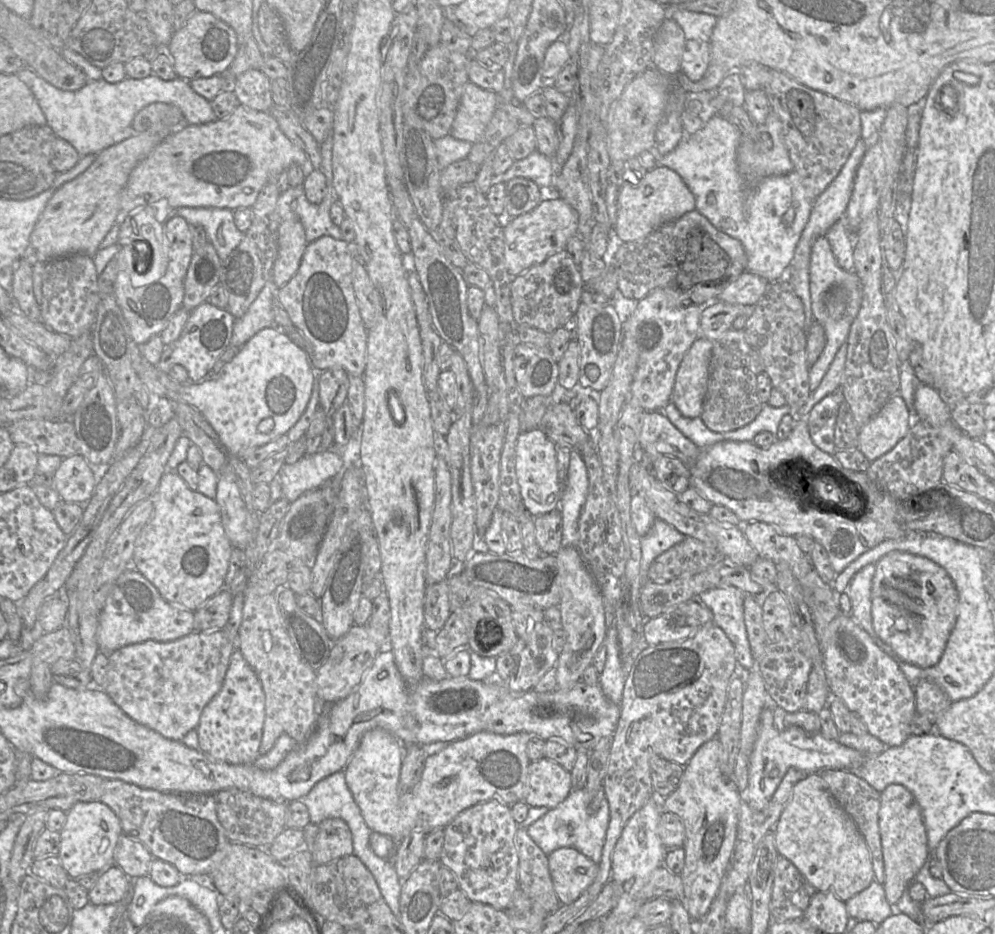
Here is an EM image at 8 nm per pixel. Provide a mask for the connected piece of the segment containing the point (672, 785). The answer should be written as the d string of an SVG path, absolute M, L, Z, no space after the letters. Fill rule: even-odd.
M652 755L649 764L655 796L663 799L678 787L684 773L684 766L658 755Z

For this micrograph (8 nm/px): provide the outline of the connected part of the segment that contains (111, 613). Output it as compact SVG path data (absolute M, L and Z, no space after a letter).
M133 568L126 569L112 585L99 615L96 638L99 652L109 656L127 645L147 640L170 642L193 631L194 611L186 607L175 607L166 601L155 586Z

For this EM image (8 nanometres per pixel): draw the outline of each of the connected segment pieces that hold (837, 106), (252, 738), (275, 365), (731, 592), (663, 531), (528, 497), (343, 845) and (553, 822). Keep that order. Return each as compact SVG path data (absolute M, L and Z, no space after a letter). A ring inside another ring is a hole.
M770 68L759 70L763 78L763 91L769 100L770 108L782 123L782 139L793 163L793 171L801 177L809 196L816 199L839 174L861 138L860 110L850 103L812 90L782 72Z
M233 651L220 691L204 708L198 732L199 750L211 759L232 765L251 765L259 758L265 720L265 694L255 671L241 652Z
M275 324L250 338L216 375L199 382L175 381L143 356L137 365L137 375L149 394L195 408L214 429L226 452L238 457L244 449L263 446L287 435L310 400L314 370L307 354ZM266 418L273 419L274 427L268 433L259 432L258 425Z
M734 586L717 587L698 596L698 601L713 614L712 623L721 628L735 648L738 667L755 669L757 662L752 656L744 622L746 593Z
M657 519L650 531L640 539L640 578L642 586L649 581L648 570L652 562L671 547L682 542L686 536L671 525Z
M539 428L522 431L515 447L515 472L521 497L532 517L541 516L559 508L561 485L558 478L556 445Z
M328 818L319 824L318 834L311 848L315 864L327 864L353 854L352 833L340 818Z
M586 786L583 789L572 789L564 801L526 828L528 835L547 856L558 848L572 847L599 863L610 821L610 809L604 796L599 810L590 813L589 804L592 798L593 795L588 793Z

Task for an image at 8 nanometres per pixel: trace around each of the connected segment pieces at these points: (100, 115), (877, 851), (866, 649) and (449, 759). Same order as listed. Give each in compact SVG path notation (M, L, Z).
M24 67L16 73L35 96L46 118L46 124L54 134L69 142L80 157L95 154L115 145L136 132L132 128L135 115L145 106L160 102L173 104L183 113L189 125L201 125L216 120L210 102L197 94L189 81L176 77L164 81L151 74L143 79L126 77L118 83L109 83L104 79L88 81L81 89L64 91L56 88L33 70Z
M823 770L820 774L833 798L857 825L870 851L874 879L884 885L884 860L879 829L881 793L849 770Z
M759 521L742 524L742 530L748 542L763 559L773 561L776 565L787 563L799 581L804 600L808 605L815 632L822 653L822 663L832 698L840 698L846 707L856 713L867 726L868 733L881 740L888 747L902 745L911 737L911 723L916 713L914 689L900 668L898 660L887 654L874 639L863 630L851 617L842 613L835 596L835 590L829 583L822 580L809 556L799 547L796 537L784 534L775 526Z
M375 728L363 735L343 772L347 786L370 830L385 834L399 843L414 830L428 833L435 829L444 829L459 813L479 803L499 800L511 806L515 802L524 802L527 795L528 767L531 762L527 755L529 736L525 732L499 735L482 731L445 746L434 746L426 758L419 782L410 792L401 794L398 783L404 745L385 729Z

